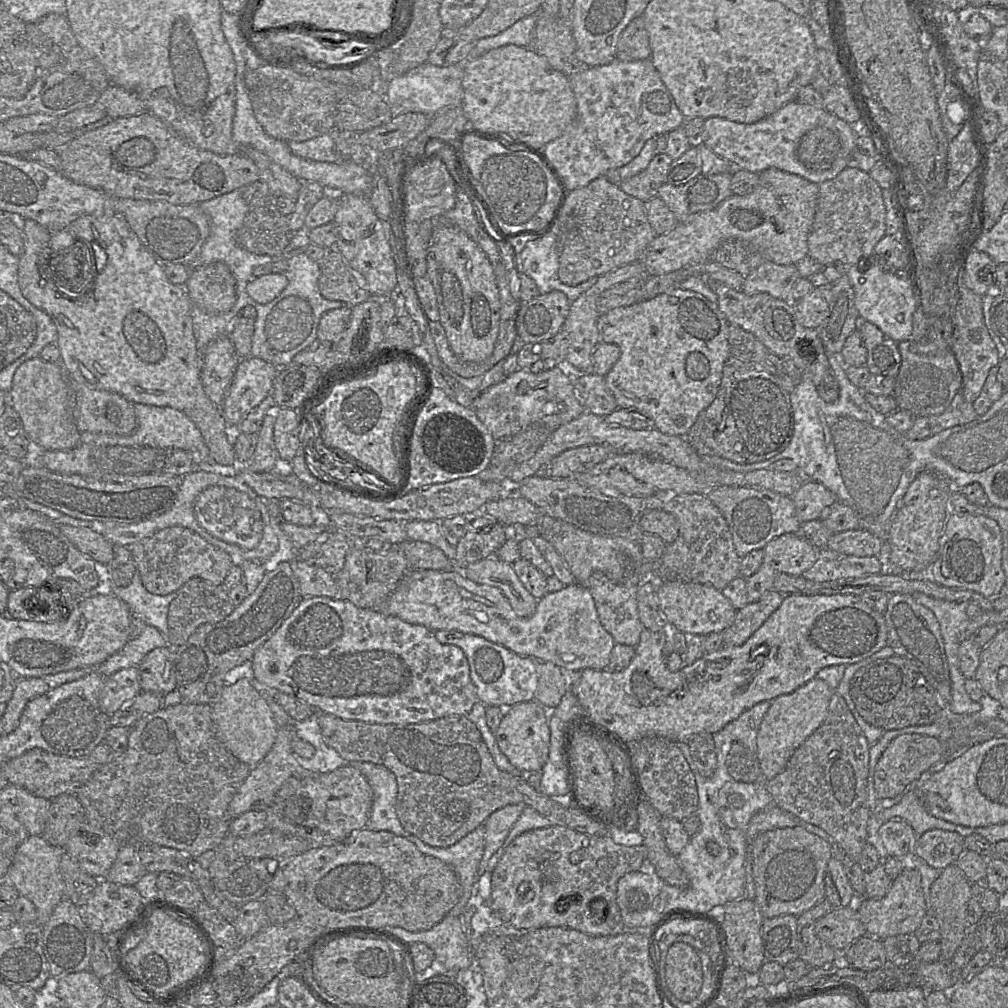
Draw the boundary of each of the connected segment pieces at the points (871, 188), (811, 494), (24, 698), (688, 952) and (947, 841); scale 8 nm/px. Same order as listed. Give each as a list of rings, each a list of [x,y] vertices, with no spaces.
[[[846,167],[835,178],[819,185],[817,207],[808,236],[808,255],[826,266],[839,261],[846,266],[869,256],[886,235],[883,190],[868,172]]]
[[[807,479],[793,494],[797,518],[801,523],[820,519],[826,508],[837,501],[836,495],[819,482]]]
[[[17,677],[11,699],[7,703],[1,721],[1,734],[14,731],[19,725],[20,717],[27,703],[51,688],[41,677]]]
[[[674,942],[665,958],[665,981],[670,993],[682,1002],[690,1002],[697,997],[703,980],[698,952],[685,942]]]
[[[932,829],[917,836],[914,853],[931,867],[942,870],[954,863],[964,849],[964,837],[959,833]]]

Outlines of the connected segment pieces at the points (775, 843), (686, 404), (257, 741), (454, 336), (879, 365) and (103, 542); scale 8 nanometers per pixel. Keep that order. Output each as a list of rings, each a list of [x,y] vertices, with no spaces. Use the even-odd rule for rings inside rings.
[[[803,827],[778,828],[759,833],[752,841],[752,873],[754,902],[762,916],[799,916],[824,900],[824,876],[831,857],[831,845]]]
[[[682,288],[601,315],[601,342],[615,344],[620,349],[618,361],[604,376],[617,407],[638,413],[664,434],[685,437],[700,412],[716,397],[724,363],[730,357],[728,326],[729,322],[717,303]]]
[[[242,677],[236,683],[223,687],[219,699],[212,706],[212,720],[219,741],[251,768],[268,754],[279,731],[266,697],[252,677]]]
[[[436,226],[426,255],[426,275],[431,281],[437,301],[439,320],[453,353],[464,361],[481,362],[493,352],[500,319],[500,299],[493,267],[484,251],[461,229]]]
[[[857,319],[860,332],[867,349],[866,366],[871,374],[896,377],[901,365],[898,342],[886,336],[876,325]]]
[[[58,524],[60,531],[84,555],[96,562],[108,565],[114,558],[114,544],[90,527],[74,527]]]

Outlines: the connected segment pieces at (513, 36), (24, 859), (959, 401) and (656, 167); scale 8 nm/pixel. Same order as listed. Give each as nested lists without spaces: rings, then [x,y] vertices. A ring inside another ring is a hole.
[[[530,15],[520,19],[512,26],[495,36],[477,40],[469,53],[469,59],[476,59],[490,50],[505,45],[530,47],[532,32],[535,28],[536,22],[537,15]]]
[[[29,835],[17,847],[6,875],[6,880],[17,889],[19,895],[27,898],[35,905],[37,924],[40,926],[44,926],[47,923],[55,906],[64,898],[64,881],[59,867],[61,850],[50,845],[42,835]]]
[[[960,391],[943,413],[929,417],[932,435],[957,425],[969,423],[978,417],[973,404],[966,401]]]
[[[665,152],[653,157],[649,165],[638,174],[623,180],[619,187],[628,195],[643,202],[657,197],[659,188],[667,182],[673,160]]]

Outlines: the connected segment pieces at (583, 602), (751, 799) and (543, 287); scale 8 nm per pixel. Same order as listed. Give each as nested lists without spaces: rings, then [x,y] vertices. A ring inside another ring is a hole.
[[[425,569],[411,570],[409,573],[406,574],[406,576],[398,584],[397,588],[389,596],[382,609],[371,609],[371,610],[382,611],[385,614],[398,617],[407,623],[424,626],[430,629],[431,631],[455,630],[466,634],[480,636],[490,642],[493,642],[495,644],[501,645],[509,649],[510,651],[514,652],[517,655],[527,656],[538,662],[551,662],[560,667],[561,669],[568,670],[569,672],[579,672],[583,669],[594,669],[594,670],[606,669],[610,662],[611,652],[616,644],[613,637],[609,634],[608,631],[604,629],[603,625],[599,620],[595,602],[589,589],[578,583],[566,585],[563,589],[557,592],[546,593],[541,599],[538,600],[534,615],[530,618],[521,618],[514,612],[508,599],[505,597],[505,595],[499,588],[489,585],[477,584],[469,580],[467,577],[465,577],[462,570],[459,569],[442,570],[442,571],[425,570]]]
[[[762,701],[712,734],[717,768],[709,778],[698,772],[688,743],[676,742],[694,775],[698,793],[698,807],[695,813],[700,819],[700,829],[690,837],[687,845],[677,855],[688,876],[688,884],[686,887],[672,886],[656,873],[644,873],[640,870],[622,876],[617,883],[617,904],[626,927],[650,927],[668,910],[674,908],[711,911],[718,909],[714,908],[716,906],[746,898],[745,855],[748,824],[754,814],[774,804],[766,788],[767,781],[744,783],[734,780],[727,772],[725,760],[735,744],[754,753],[760,724],[770,706],[771,701]]]
[[[555,231],[528,240],[518,255],[518,260],[520,272],[524,272],[535,282],[540,295],[560,291],[566,295],[570,303],[599,279],[592,277],[576,286],[565,285],[559,280],[559,237]]]

